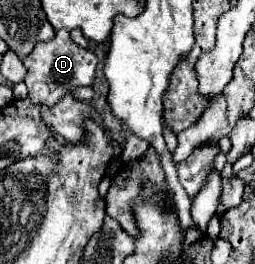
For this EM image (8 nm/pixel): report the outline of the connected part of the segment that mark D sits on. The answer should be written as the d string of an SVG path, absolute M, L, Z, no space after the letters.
M68 29L56 31L54 39L48 43L38 43L34 51L24 59L24 67L28 69L28 75L24 79L30 99L36 105L56 105L64 95L72 93L78 87L84 85L94 85L96 79L96 65L98 59L92 51L76 45L70 37Z

